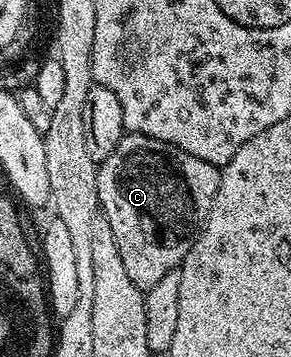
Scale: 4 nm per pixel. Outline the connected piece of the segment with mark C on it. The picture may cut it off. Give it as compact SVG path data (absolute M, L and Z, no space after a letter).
M133 133L123 134L122 139L116 145L116 149L112 149L109 157L98 163L98 205L101 214L103 216L106 214L106 223L110 226L109 238L120 253L120 261L124 261L124 269L128 272L128 281L132 281L132 285L136 285L140 290L146 292L149 287L156 285L156 281L160 281L160 277L164 277L164 273L176 271L182 266L188 249L194 243L195 235L202 230L202 225L206 222L207 215L210 214L212 201L216 197L216 189L220 185L221 176L221 170L216 165L212 165L208 161L200 161L200 157L192 157L192 153L184 153L159 139Z

